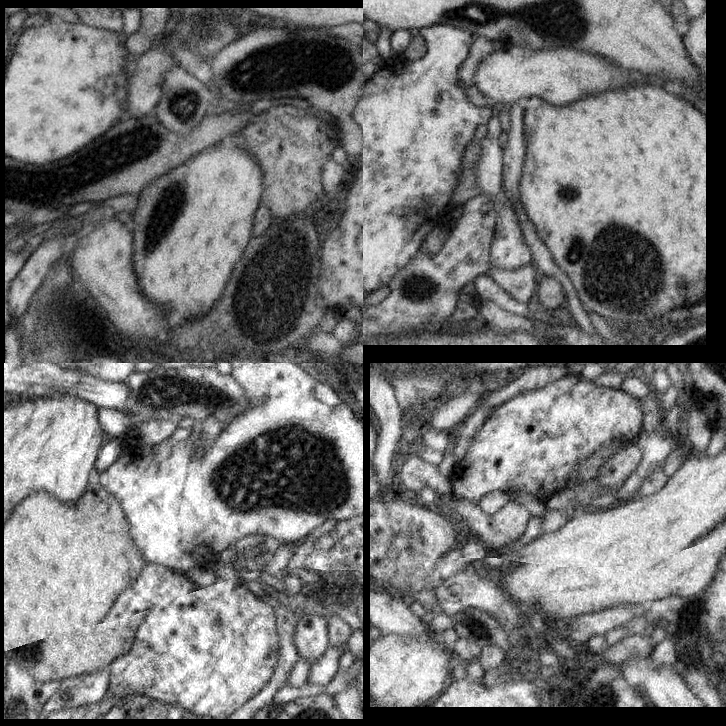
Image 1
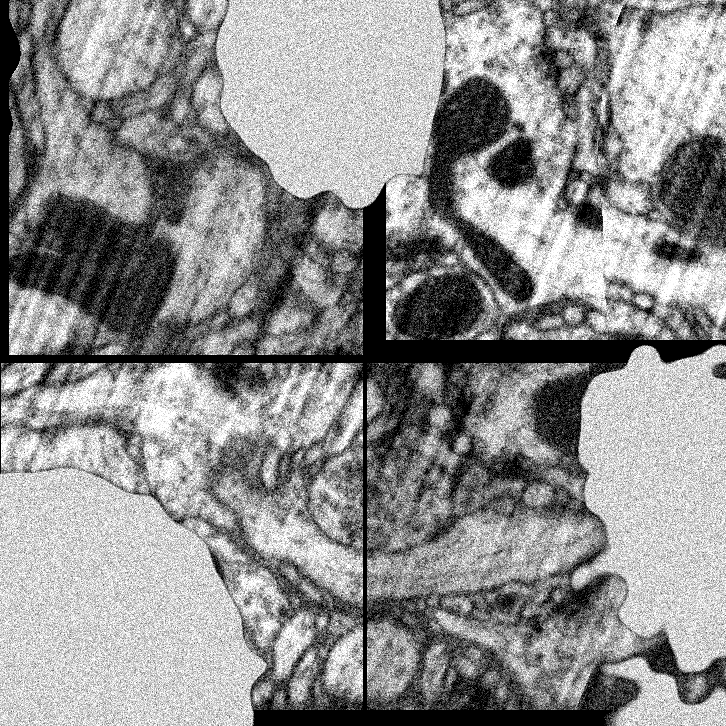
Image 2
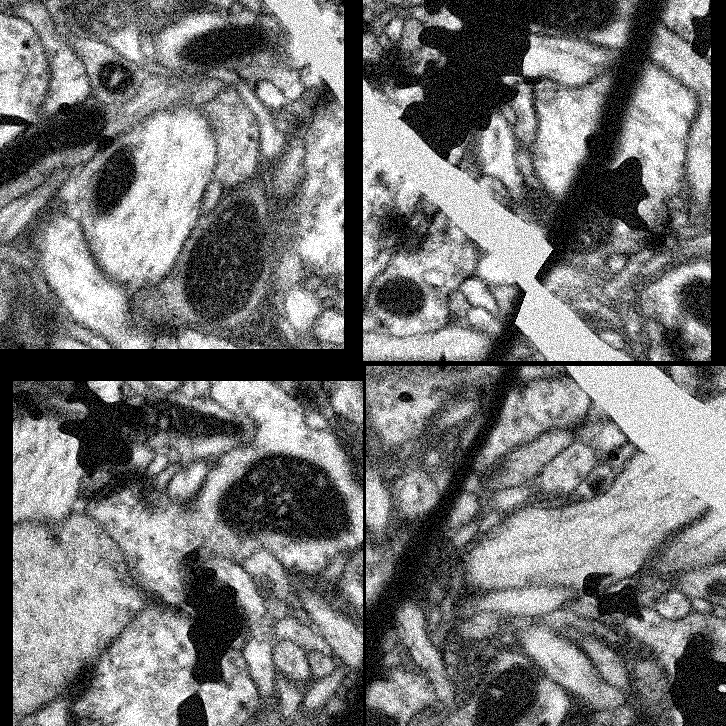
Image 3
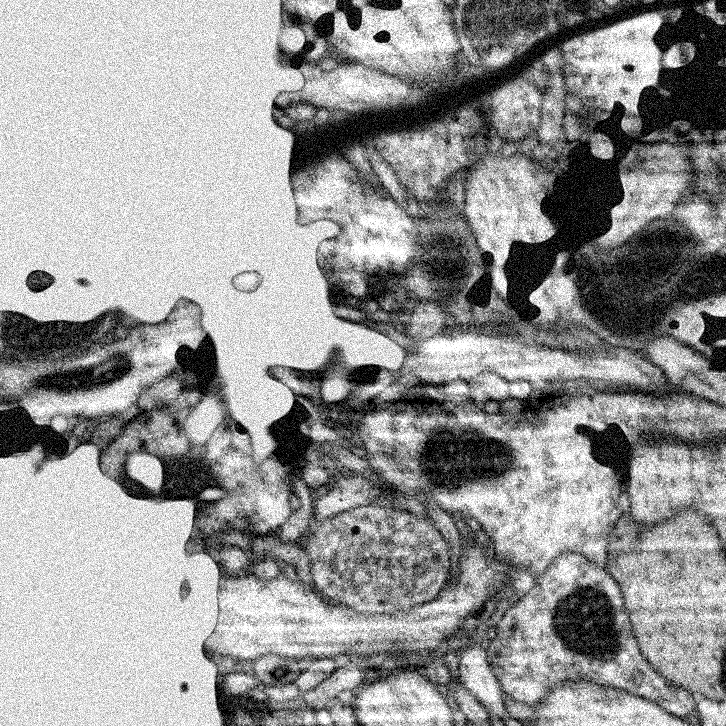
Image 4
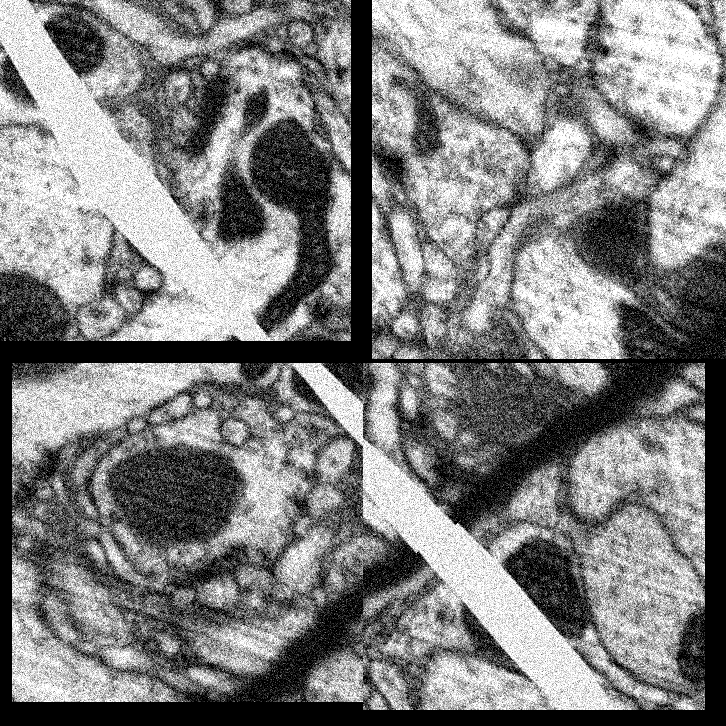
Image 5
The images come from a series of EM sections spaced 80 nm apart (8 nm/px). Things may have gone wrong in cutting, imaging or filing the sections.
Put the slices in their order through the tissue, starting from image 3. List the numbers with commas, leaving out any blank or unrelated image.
3, 1, 4, 2, 5

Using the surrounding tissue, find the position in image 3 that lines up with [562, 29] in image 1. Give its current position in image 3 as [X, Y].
[568, 13]

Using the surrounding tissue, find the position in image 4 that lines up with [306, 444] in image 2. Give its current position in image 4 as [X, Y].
[456, 496]

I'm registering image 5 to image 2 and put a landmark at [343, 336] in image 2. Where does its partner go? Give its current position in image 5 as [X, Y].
[403, 384]

